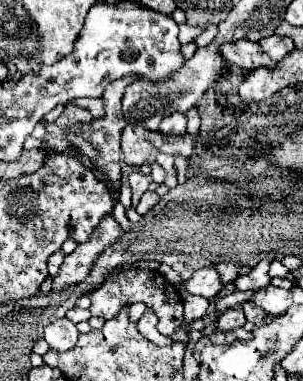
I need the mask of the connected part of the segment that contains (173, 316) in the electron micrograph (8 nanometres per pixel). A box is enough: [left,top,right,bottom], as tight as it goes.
[88,267,184,337]

